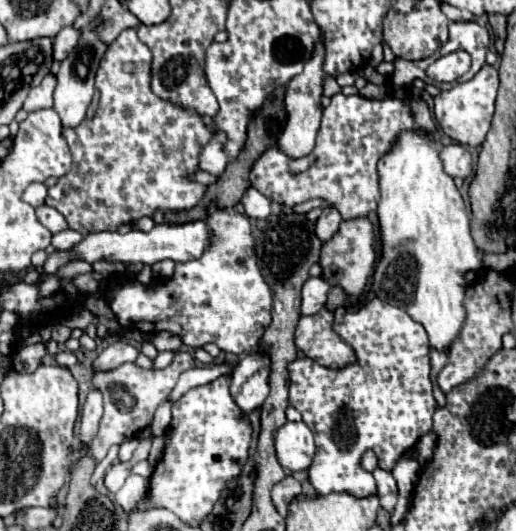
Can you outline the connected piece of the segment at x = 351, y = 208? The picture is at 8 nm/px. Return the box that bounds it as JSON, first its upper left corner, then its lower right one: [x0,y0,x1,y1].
[250,21,490,219]

